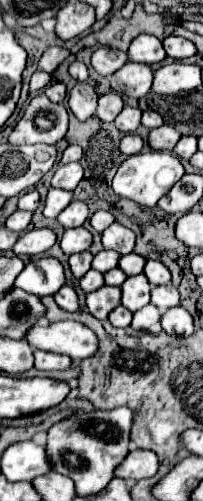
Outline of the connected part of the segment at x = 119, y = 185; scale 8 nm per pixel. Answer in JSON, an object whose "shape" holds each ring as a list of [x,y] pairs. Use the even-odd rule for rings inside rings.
{"shape":[[[150,150],[150,152],[142,152],[142,154],[134,154],[128,160],[124,160],[112,180],[112,188],[118,196],[134,200],[140,206],[156,206],[158,200],[174,186],[174,182],[178,182],[184,176],[184,166],[180,162],[178,156],[174,156],[174,152],[158,152],[158,150]]]}

